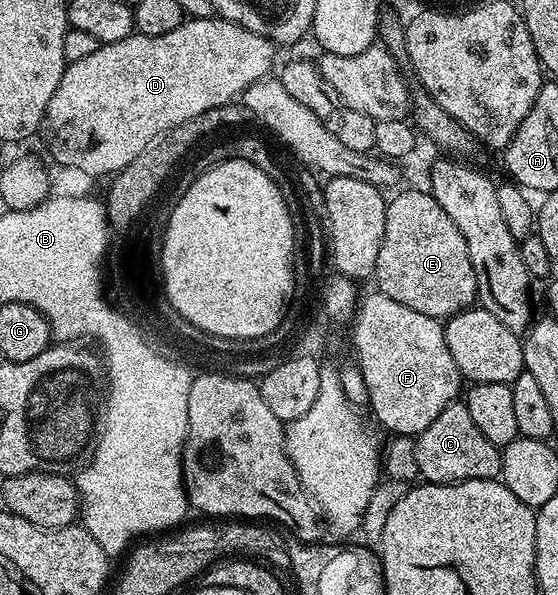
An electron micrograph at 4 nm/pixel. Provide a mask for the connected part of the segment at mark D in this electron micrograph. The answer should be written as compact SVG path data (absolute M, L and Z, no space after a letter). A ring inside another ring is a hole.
M220 16L189 18L179 28L175 28L175 32L167 32L163 36L147 36L134 32L128 38L118 42L98 45L97 50L91 52L91 56L86 56L83 60L75 60L66 65L63 76L59 80L59 88L55 88L55 96L51 96L51 104L47 104L43 135L45 134L45 142L49 145L49 154L59 165L70 166L73 170L82 170L85 174L116 175L124 166L131 164L131 160L135 160L135 156L142 154L144 150L149 149L154 142L164 136L168 129L173 129L177 125L191 120L192 117L207 112L208 109L219 108L232 103L238 96L244 95L245 90L252 82L266 77L272 71L269 69L273 66L273 50L275 50L274 43L270 42L268 38L259 36L250 30L245 30L239 24L228 22L226 18Z

